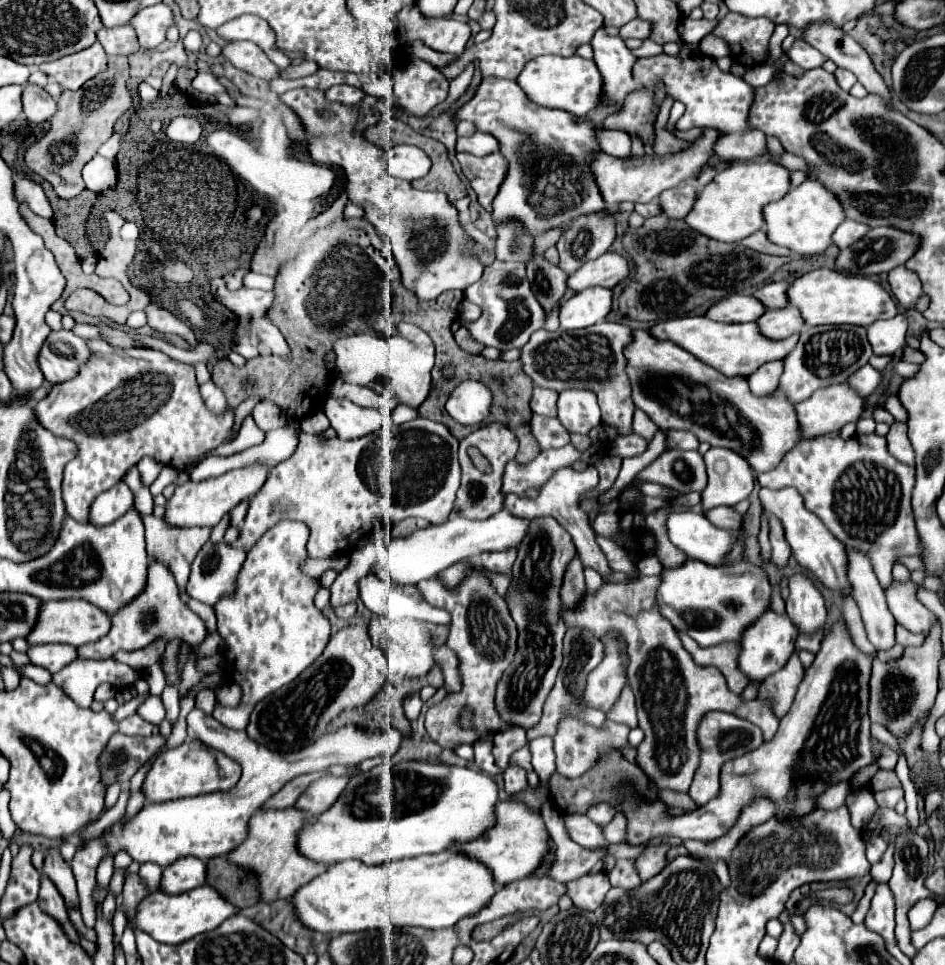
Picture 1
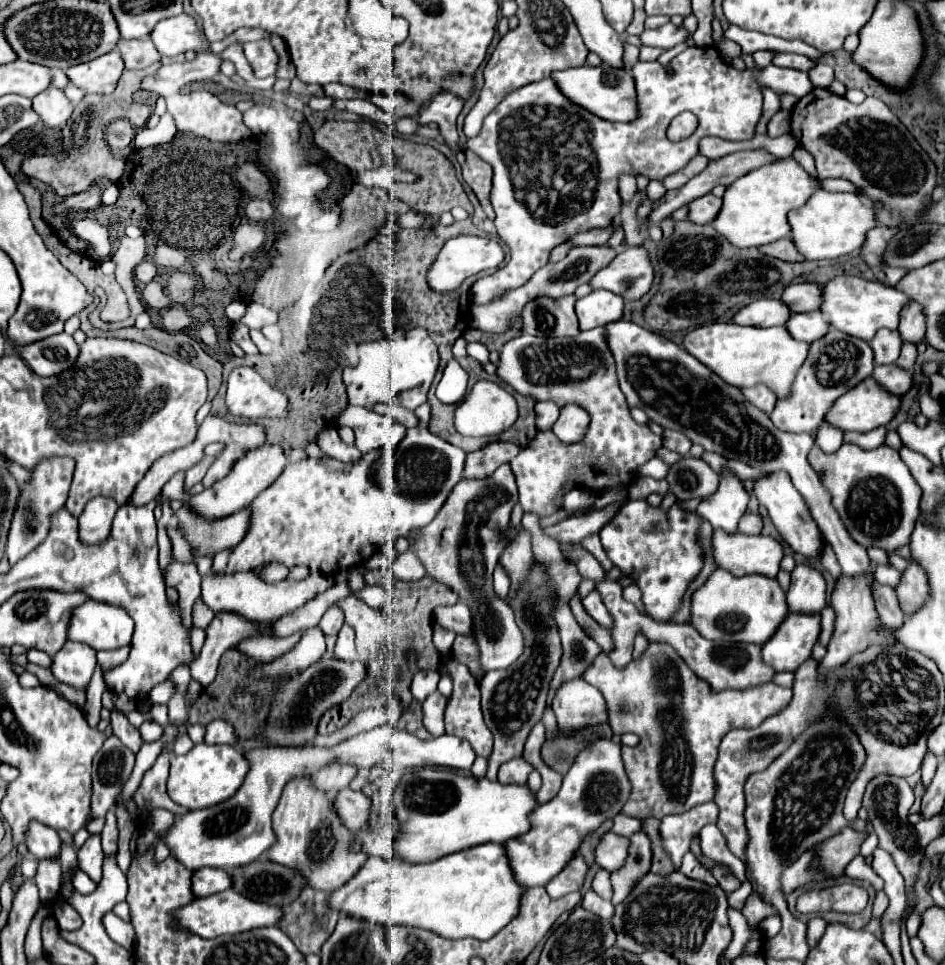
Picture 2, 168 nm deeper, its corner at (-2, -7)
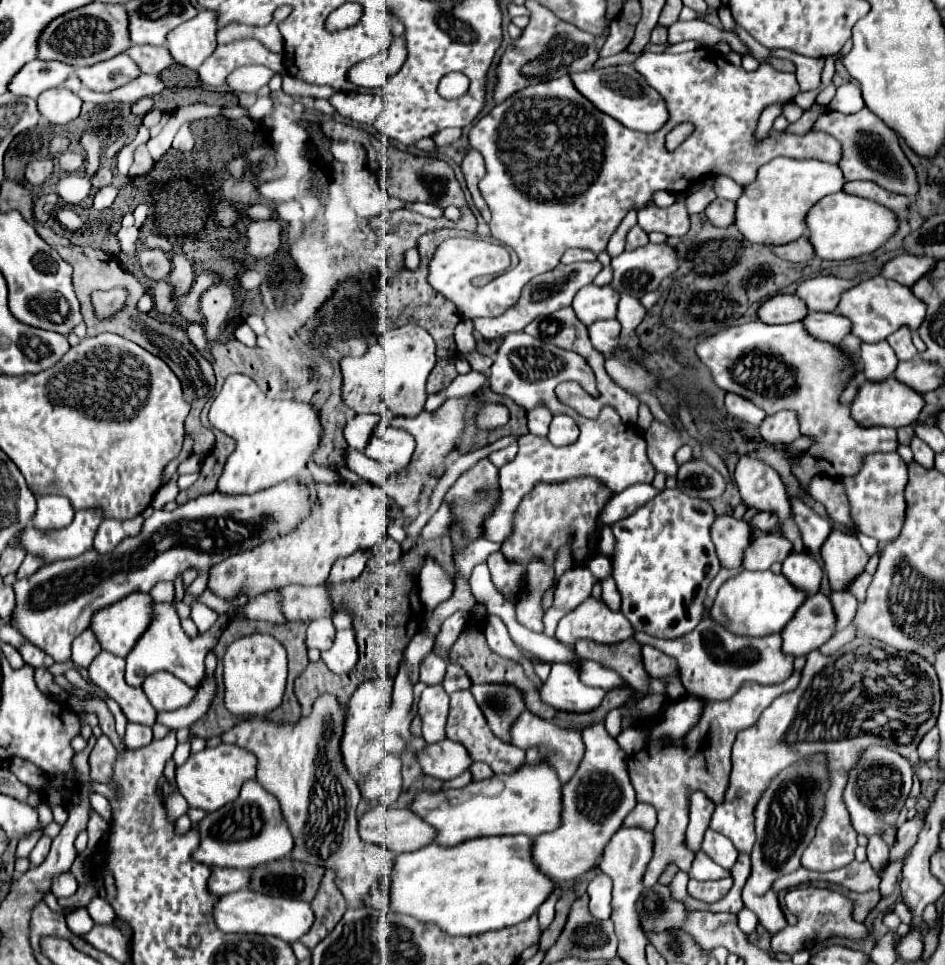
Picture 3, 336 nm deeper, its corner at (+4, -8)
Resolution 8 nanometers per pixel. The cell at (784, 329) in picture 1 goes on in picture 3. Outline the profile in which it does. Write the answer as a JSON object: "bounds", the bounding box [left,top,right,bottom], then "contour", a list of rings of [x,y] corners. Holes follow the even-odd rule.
{"bounds":[803,313,851,343],"contour":[[[809,313],[803,323],[809,335],[825,343],[839,343],[851,331],[849,319],[841,317],[839,313]]]}

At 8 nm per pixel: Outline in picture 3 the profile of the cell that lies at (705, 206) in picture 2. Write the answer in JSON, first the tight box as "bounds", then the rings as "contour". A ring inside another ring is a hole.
{"bounds":[705,199,735,227],"contour":[[[715,199],[713,203],[707,205],[705,217],[713,225],[717,225],[717,227],[729,227],[729,225],[733,225],[733,219],[735,219],[735,201]]]}

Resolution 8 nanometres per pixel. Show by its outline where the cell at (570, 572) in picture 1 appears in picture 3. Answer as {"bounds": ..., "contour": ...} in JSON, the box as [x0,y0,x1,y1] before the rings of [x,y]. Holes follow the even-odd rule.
{"bounds":[575,639,649,691],"contour":[[[581,639],[575,643],[575,653],[581,659],[593,659],[605,667],[611,667],[637,691],[645,691],[649,683],[649,675],[641,663],[641,645],[635,639],[627,639],[615,645],[601,645]]]}

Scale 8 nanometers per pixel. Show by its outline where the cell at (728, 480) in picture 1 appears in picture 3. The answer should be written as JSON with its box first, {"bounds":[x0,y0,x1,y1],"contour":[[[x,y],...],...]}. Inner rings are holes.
{"bounds":[711,515,751,567],"contour":[[[717,515],[711,527],[711,539],[723,567],[741,567],[743,549],[751,543],[751,527],[733,515]]]}

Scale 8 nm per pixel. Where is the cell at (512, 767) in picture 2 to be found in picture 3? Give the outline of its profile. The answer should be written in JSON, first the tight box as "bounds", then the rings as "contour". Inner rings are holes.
{"bounds":[447,691,525,773],"contour":[[[471,691],[451,693],[451,709],[449,709],[449,719],[447,719],[447,737],[465,745],[465,749],[469,751],[473,761],[487,763],[495,773],[517,771],[517,767],[521,767],[521,763],[525,763],[525,751],[523,749],[503,743],[491,733],[485,717],[481,715],[481,709],[477,707],[477,703],[471,695]]]}

